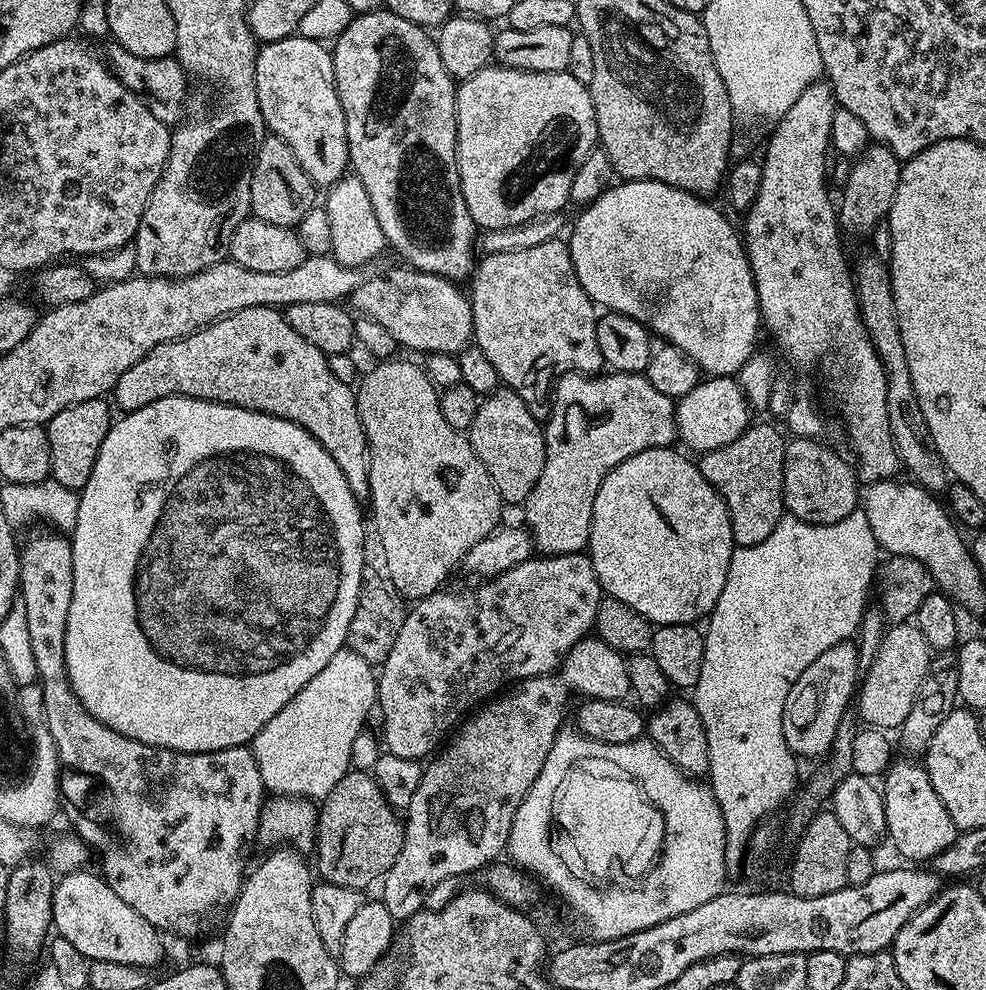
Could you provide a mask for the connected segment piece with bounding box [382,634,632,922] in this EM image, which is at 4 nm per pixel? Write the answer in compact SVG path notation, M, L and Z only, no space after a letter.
M589 634L564 655L555 674L519 681L491 702L477 707L439 749L438 755L431 761L433 764L421 771L418 791L414 793L414 798L410 798L404 820L402 854L398 854L394 866L390 866L388 873L382 877L382 899L393 920L403 922L421 911L426 894L438 886L438 882L452 877L464 878L467 872L479 873L499 857L496 856L499 852L501 855L507 849L514 814L518 814L522 798L530 786L534 786L534 778L538 778L542 766L546 766L550 750L558 742L559 736L556 735L560 732L564 707L571 692L589 700L623 701L631 690L627 659L605 640Z

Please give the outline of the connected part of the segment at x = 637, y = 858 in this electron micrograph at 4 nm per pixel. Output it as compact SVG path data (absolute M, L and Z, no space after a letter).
M584 756L580 760L572 760L568 765L568 772L562 778L562 786L558 786L556 797L552 799L552 806L554 809L554 824L557 829L560 828L568 835L568 840L572 843L572 848L576 851L578 859L584 863L584 868L596 880L608 880L611 876L636 876L635 878L643 877L644 873L652 867L654 861L658 856L658 845L664 838L664 821L662 813L655 808L655 806L648 801L648 795L642 791L640 784L632 779L627 772L624 772L618 766L618 762L610 762L610 758L605 756Z

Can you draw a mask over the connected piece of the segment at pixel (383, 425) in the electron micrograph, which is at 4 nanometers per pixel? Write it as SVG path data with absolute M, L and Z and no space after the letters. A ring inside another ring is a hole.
M389 358L381 360L375 366L373 372L368 372L364 376L364 381L359 381L358 391L356 392L356 405L358 406L358 418L362 422L362 430L366 434L368 443L368 457L370 458L370 490L368 491L368 500L372 504L372 518L370 520L376 523L376 536L380 539L380 548L384 551L384 568L389 580L394 582L394 586L399 590L401 596L409 601L415 602L424 596L429 596L432 592L439 592L445 587L444 579L452 572L452 567L459 565L463 561L466 550L474 546L474 542L482 542L482 538L489 536L494 529L501 523L500 508L502 501L494 482L489 478L486 466L474 454L472 444L468 441L467 435L463 432L455 432L442 418L440 409L440 392L430 377L425 374L423 367L419 363L411 364L408 360L401 358Z

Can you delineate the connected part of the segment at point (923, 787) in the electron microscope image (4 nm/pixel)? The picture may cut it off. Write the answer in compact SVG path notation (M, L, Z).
M897 759L882 777L884 813L886 814L886 826L888 827L886 836L887 839L892 839L893 846L908 859L905 861L930 862L946 846L950 846L950 842L954 842L954 838L958 835L958 829L954 826L950 814L946 814L946 806L942 806L942 798L938 798L938 794L934 794L934 786L928 777L927 768L924 767L923 763L916 761L915 764L912 761L915 759L904 759L908 760Z

